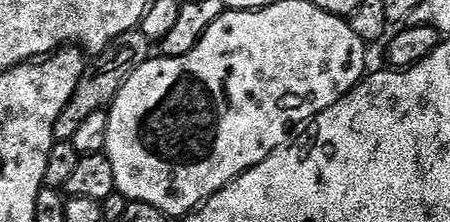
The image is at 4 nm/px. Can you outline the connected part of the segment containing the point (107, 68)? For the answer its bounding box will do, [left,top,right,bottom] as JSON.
[55,30,152,141]

